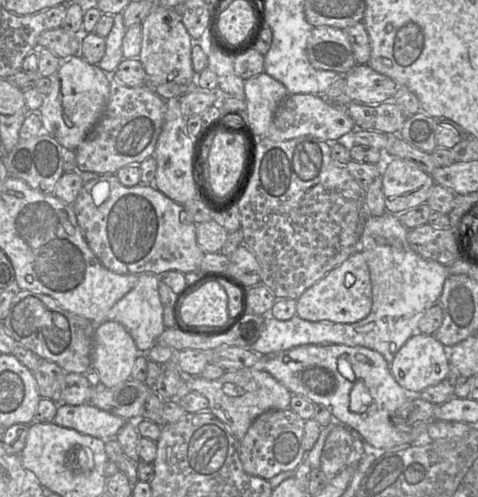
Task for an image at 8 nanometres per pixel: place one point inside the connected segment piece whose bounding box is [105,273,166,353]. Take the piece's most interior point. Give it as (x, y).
(140, 311)

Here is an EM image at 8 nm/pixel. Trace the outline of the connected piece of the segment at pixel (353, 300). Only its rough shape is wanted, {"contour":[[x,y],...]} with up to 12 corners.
{"contour":[[356,251],[304,291],[296,316],[350,324],[367,317],[372,286]]}

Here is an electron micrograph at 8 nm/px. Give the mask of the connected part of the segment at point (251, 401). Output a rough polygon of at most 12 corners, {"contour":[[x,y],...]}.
{"contour":[[257,368],[215,380],[185,377],[190,391],[239,442],[258,416],[293,396]]}

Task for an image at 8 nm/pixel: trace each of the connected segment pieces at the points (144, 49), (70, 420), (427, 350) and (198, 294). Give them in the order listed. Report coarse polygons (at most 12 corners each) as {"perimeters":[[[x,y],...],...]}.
{"perimeters":[[[174,8],[142,22],[147,83],[196,81],[194,41]],[[59,404],[53,423],[103,441],[127,420],[92,404]],[[416,332],[390,371],[418,395],[447,378],[448,349]],[[209,281],[173,314],[184,327],[227,320],[228,295]]]}

